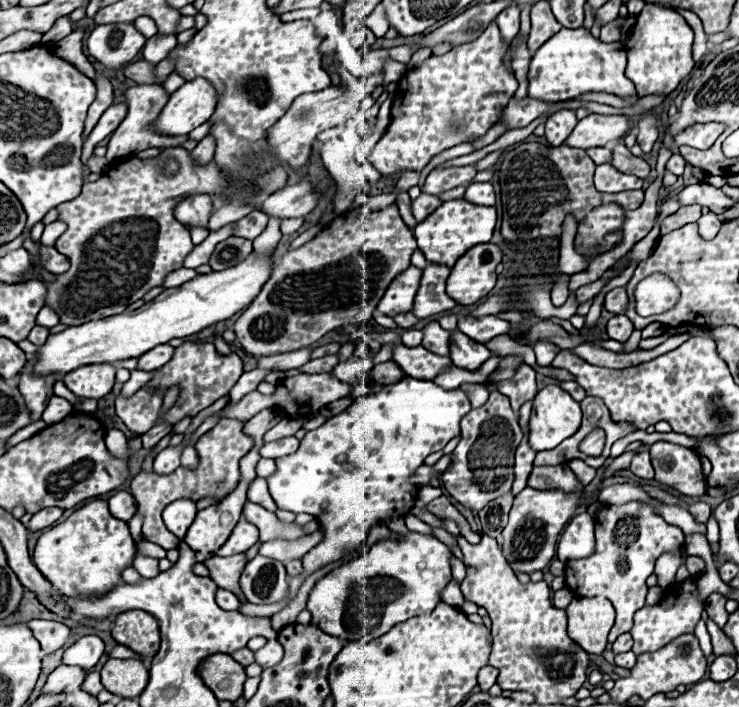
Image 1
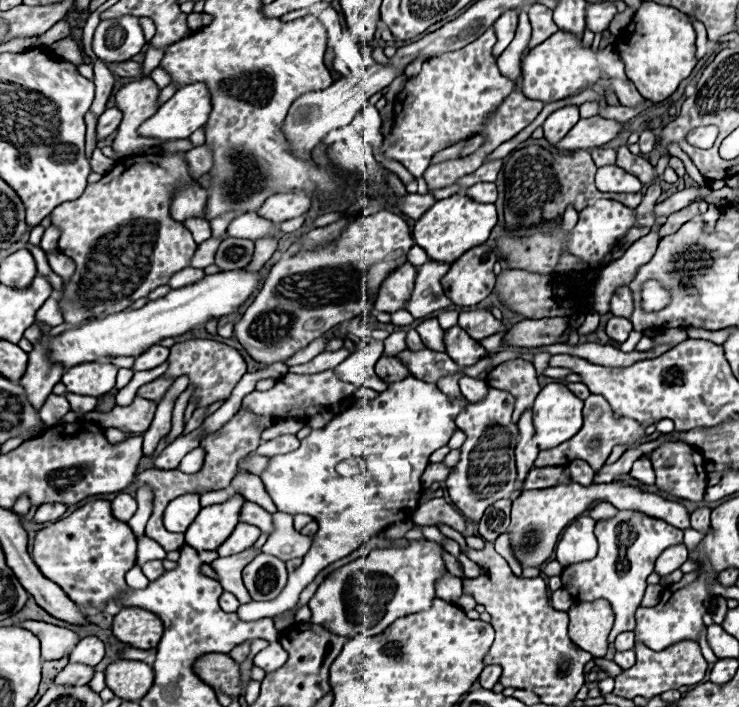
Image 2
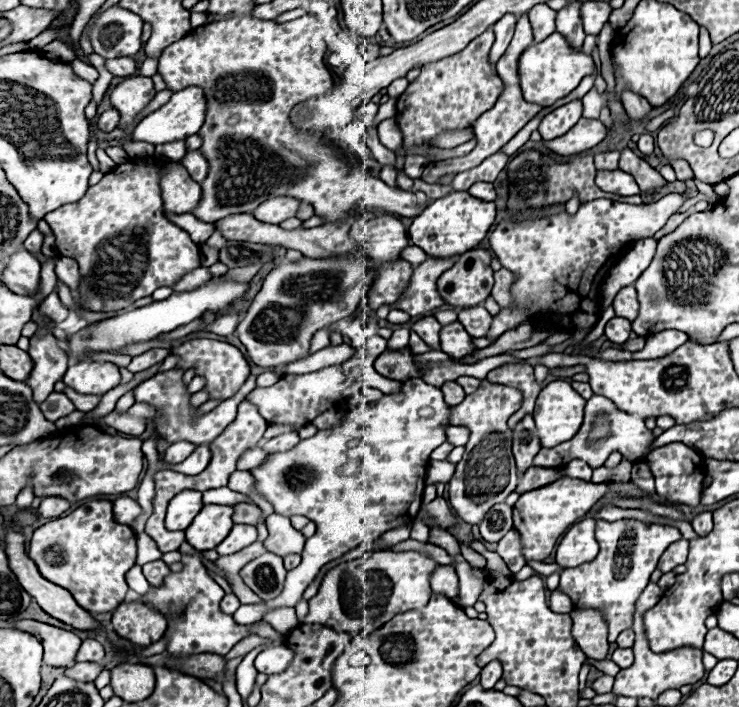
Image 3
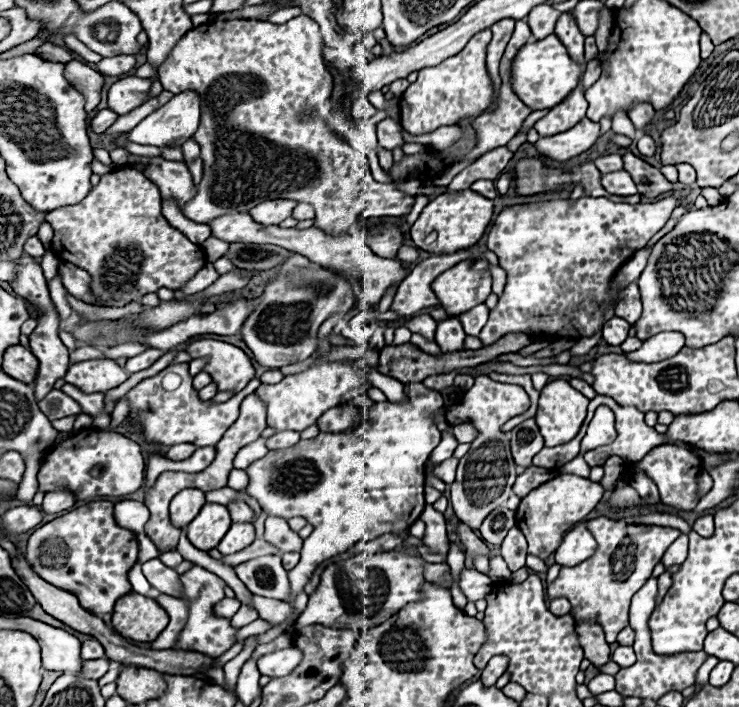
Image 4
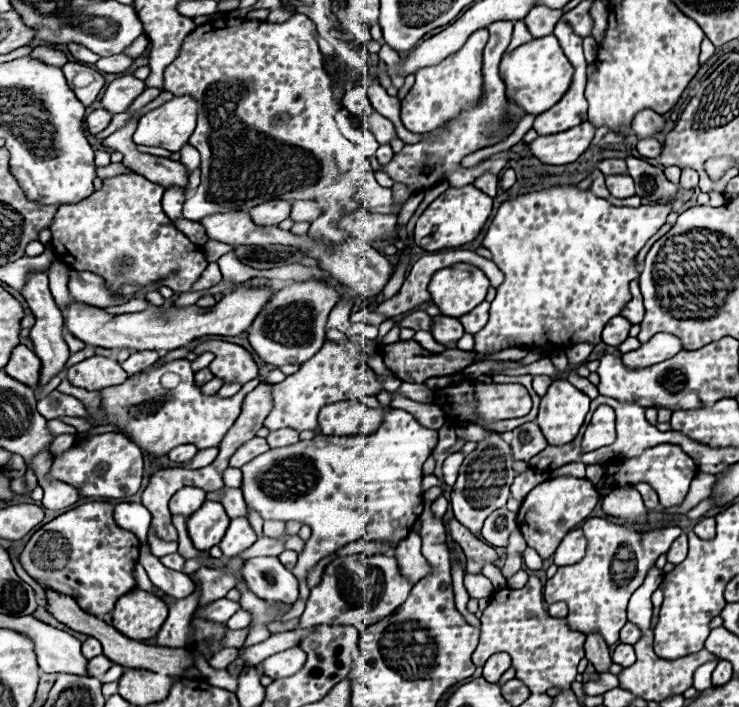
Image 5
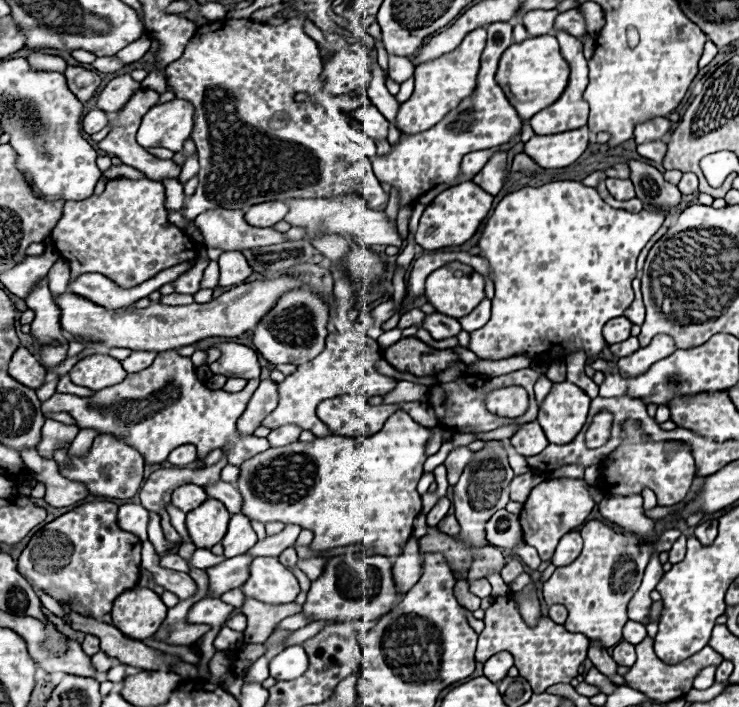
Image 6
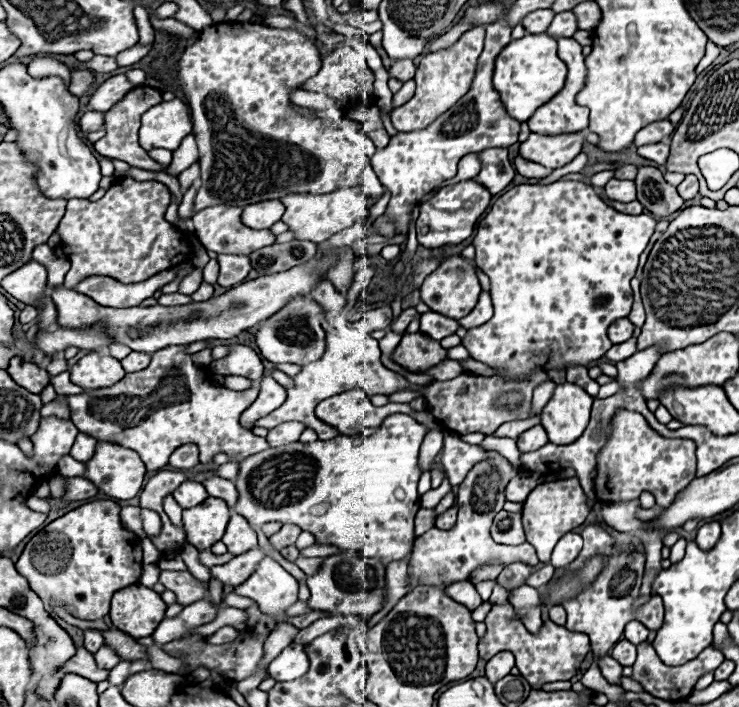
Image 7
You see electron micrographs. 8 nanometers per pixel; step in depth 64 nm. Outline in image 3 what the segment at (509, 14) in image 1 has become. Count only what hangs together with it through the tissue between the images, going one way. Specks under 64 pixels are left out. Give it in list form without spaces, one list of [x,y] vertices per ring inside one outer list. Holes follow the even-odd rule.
[[[502,16],[494,26],[494,34],[496,34],[496,40],[494,40],[494,46],[490,50],[490,62],[496,64],[496,60],[504,54],[504,50],[508,48],[510,40],[512,40],[512,32],[514,32],[514,26],[516,26],[516,20],[518,16]]]

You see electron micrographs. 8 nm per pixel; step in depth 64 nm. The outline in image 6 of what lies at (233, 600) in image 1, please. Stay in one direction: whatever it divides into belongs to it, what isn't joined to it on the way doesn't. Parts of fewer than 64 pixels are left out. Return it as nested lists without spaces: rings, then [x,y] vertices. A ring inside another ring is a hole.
[[[202,598],[190,608],[186,622],[188,624],[210,624],[212,628],[220,628],[230,618],[232,610],[234,606],[222,602],[220,598]]]

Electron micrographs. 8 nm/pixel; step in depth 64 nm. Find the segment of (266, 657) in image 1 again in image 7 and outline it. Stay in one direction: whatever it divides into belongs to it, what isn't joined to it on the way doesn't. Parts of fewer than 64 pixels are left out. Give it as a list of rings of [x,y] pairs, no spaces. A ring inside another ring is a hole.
[[[290,644],[288,648],[284,648],[280,656],[276,656],[268,666],[268,674],[276,682],[290,682],[304,676],[306,672],[308,672],[308,656],[304,652],[304,646],[300,644]]]

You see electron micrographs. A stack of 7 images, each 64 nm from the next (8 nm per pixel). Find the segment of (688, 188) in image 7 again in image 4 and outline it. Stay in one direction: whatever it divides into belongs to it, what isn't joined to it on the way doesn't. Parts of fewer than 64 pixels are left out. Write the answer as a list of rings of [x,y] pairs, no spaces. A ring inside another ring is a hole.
[[[676,164],[676,170],[678,170],[678,182],[682,182],[682,184],[696,182],[696,172],[690,164]]]

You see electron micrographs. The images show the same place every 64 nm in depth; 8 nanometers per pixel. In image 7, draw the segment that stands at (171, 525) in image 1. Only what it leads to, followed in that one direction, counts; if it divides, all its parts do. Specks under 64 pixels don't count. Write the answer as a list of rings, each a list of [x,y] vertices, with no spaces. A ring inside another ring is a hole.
[[[182,482],[172,492],[172,496],[182,508],[192,508],[192,506],[200,504],[200,500],[208,498],[208,494],[206,494],[206,490],[204,490],[204,486],[200,482]]]

